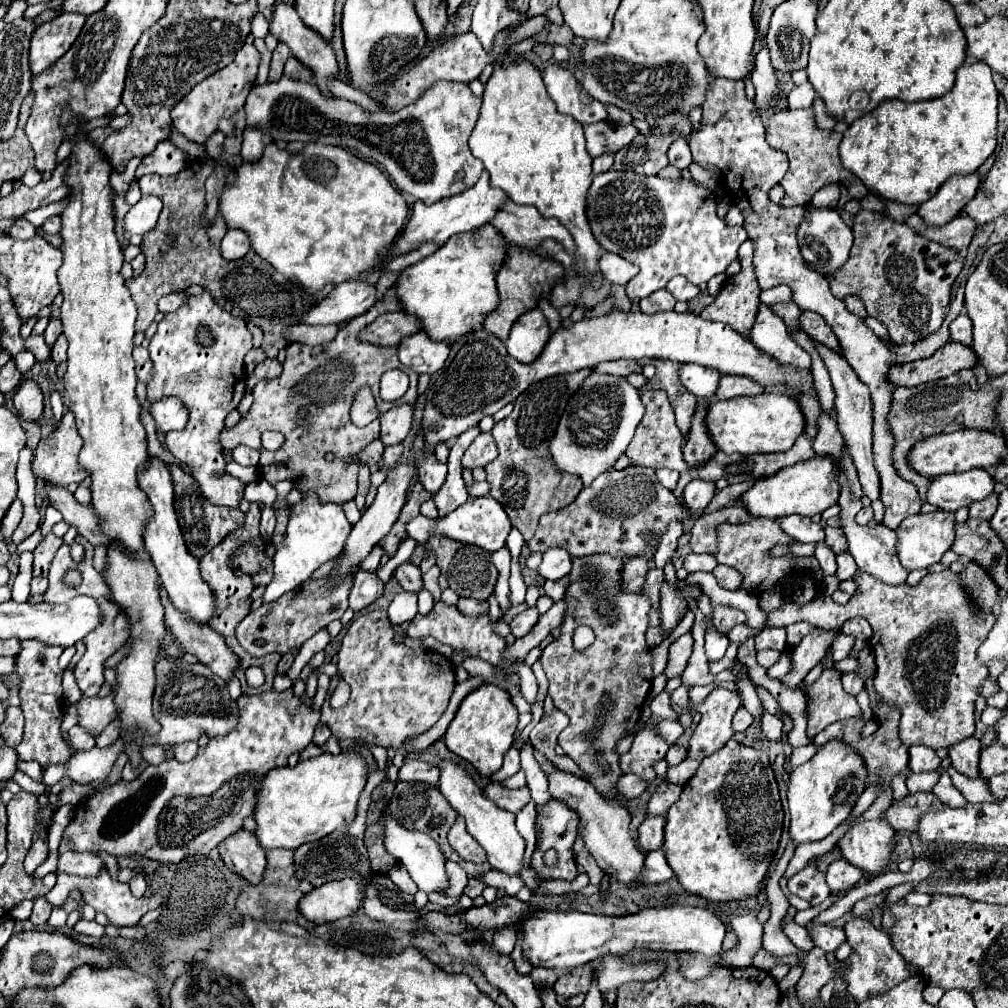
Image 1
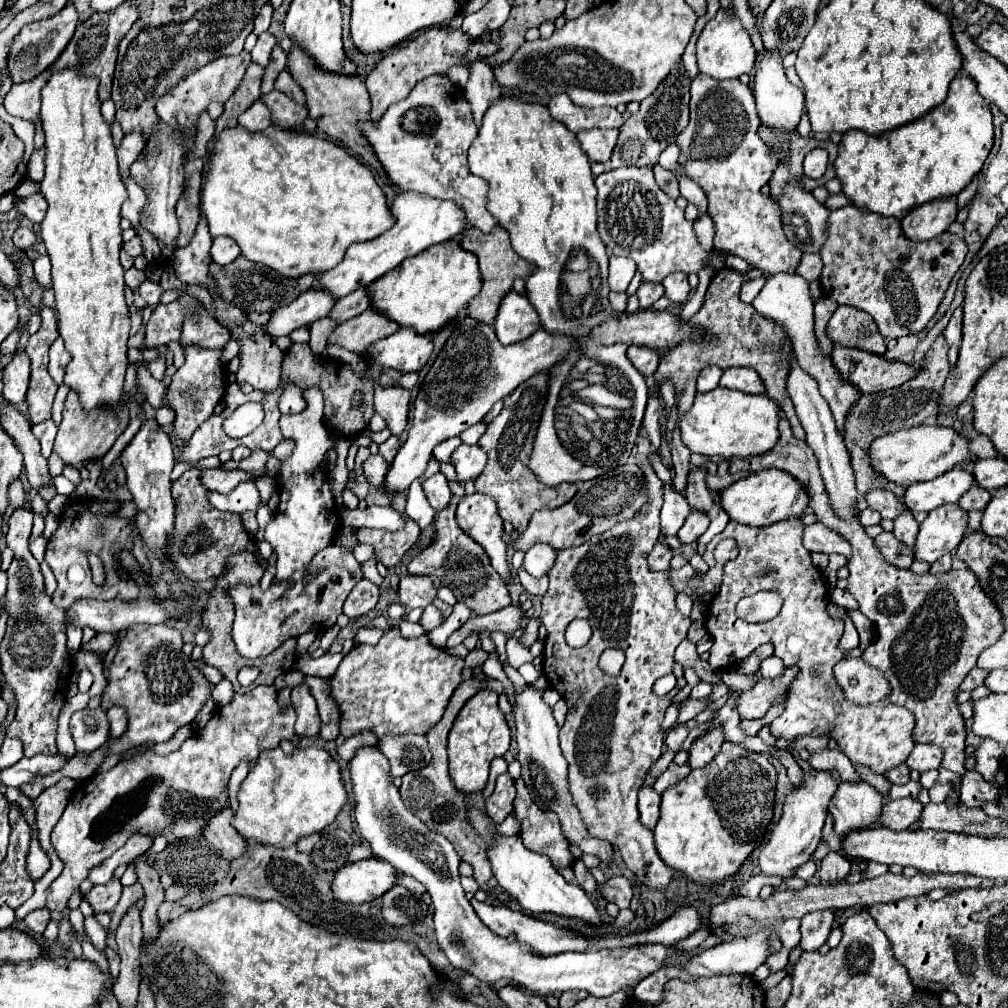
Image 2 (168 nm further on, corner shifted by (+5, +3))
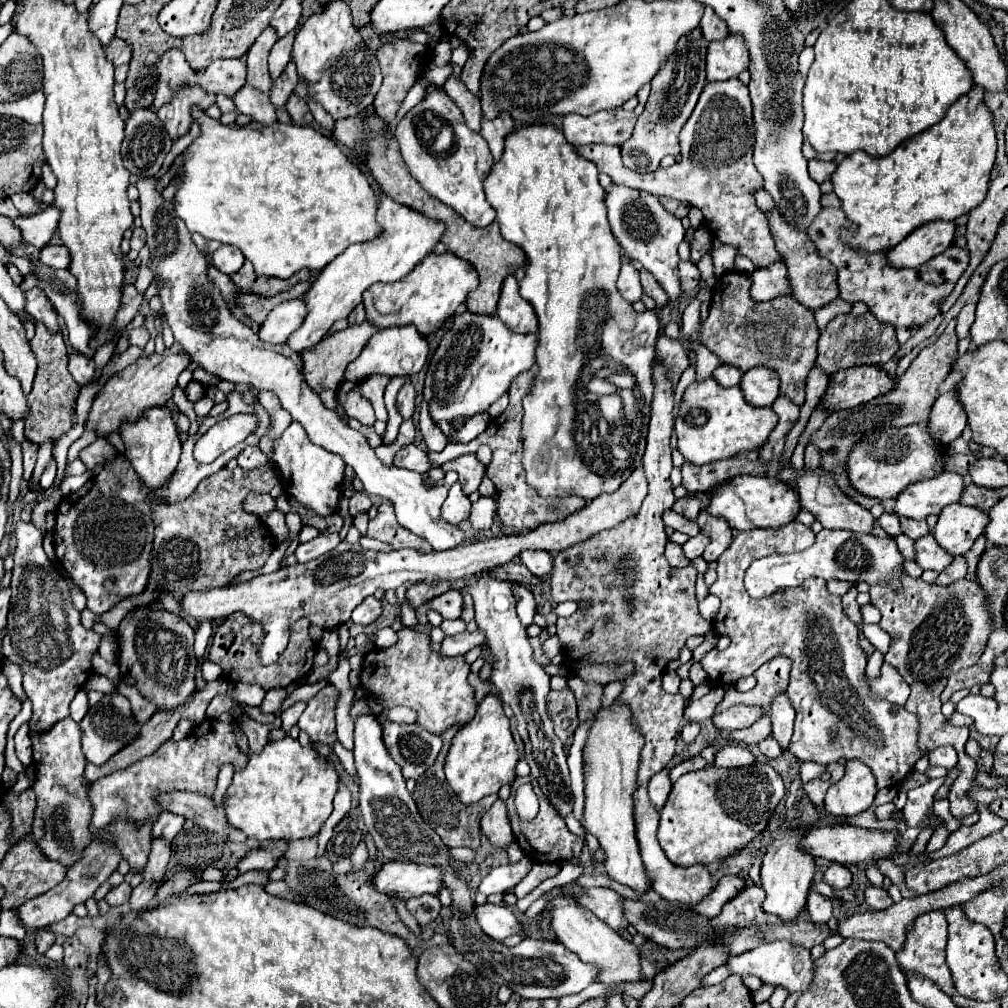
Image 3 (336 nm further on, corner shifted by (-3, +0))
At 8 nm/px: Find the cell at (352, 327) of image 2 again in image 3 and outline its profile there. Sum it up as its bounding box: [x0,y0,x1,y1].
[302,322,380,394]

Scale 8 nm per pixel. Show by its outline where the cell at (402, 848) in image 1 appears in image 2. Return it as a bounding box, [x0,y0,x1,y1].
[350,747,772,997]

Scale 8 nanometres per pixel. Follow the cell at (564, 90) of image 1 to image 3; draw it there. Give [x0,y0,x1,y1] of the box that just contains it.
[564,108,636,146]

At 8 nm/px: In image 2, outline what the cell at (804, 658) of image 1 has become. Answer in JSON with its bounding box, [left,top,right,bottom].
[738,667,798,719]

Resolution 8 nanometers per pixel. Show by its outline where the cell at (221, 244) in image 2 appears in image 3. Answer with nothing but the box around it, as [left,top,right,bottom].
[212,246,244,274]

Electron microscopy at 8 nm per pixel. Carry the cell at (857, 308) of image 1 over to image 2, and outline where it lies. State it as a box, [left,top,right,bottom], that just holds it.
[826,307,886,355]

